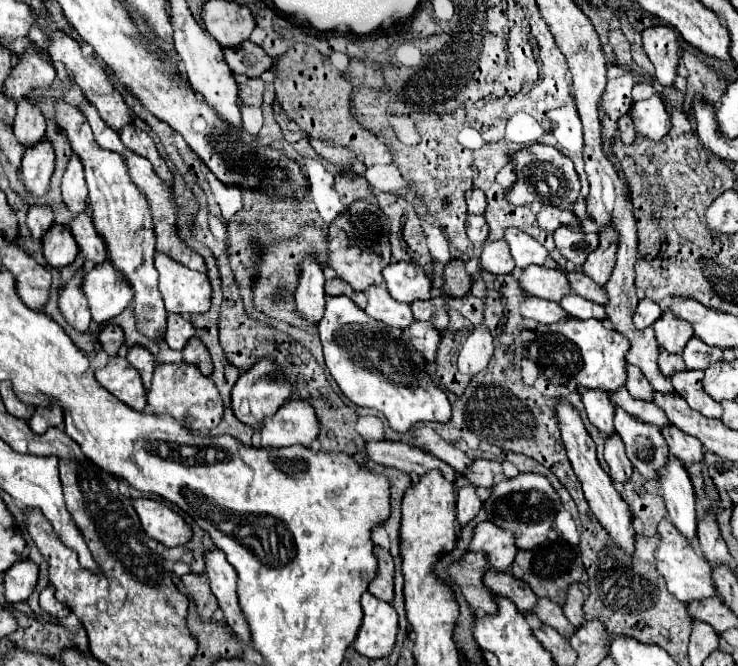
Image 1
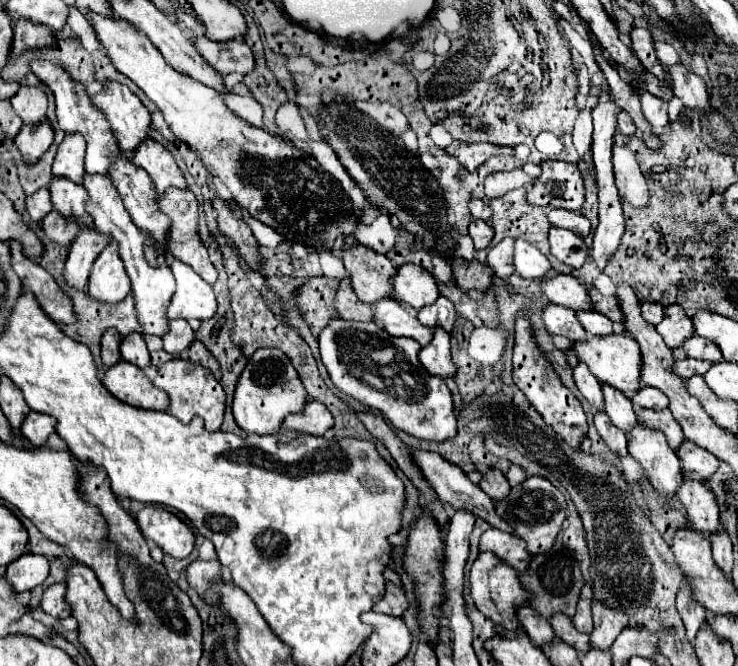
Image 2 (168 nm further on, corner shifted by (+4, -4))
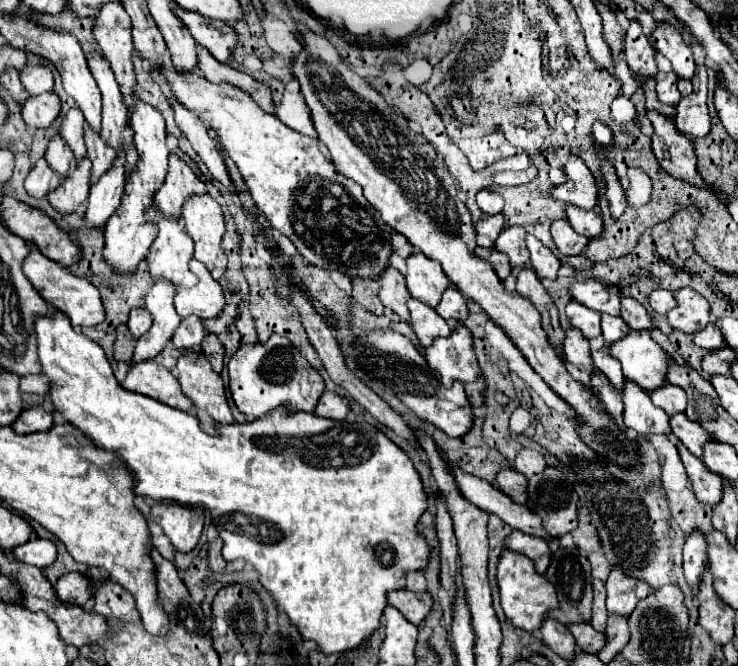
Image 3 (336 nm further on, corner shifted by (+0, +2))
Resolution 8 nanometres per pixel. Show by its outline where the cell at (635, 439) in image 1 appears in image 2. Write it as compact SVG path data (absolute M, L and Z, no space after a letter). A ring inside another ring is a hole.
M603 386L603 396L605 396L605 412L609 414L611 422L629 436L631 428L637 424L633 402L619 390L613 390L613 386Z

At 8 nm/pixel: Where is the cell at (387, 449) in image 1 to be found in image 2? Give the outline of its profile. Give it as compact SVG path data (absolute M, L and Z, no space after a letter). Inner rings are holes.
M413 450L413 460L415 460L415 464L423 470L425 478L431 482L433 490L437 492L437 496L439 496L443 502L447 502L451 508L455 508L455 510L467 510L467 512L471 512L473 516L483 518L485 522L489 522L489 524L491 524L493 528L497 528L497 530L513 532L513 528L511 528L503 518L497 516L497 512L495 512L495 502L493 502L477 484L473 484L473 482L467 478L467 474L465 474L459 466L447 462L443 456L439 456L439 454L435 454L435 452L421 452L421 450Z

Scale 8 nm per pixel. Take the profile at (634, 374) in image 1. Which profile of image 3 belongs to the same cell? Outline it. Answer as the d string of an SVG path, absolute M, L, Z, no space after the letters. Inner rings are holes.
M663 384L655 392L651 392L649 396L651 396L653 404L657 404L659 408L663 408L669 416L673 412L685 412L685 408L687 408L685 392L679 386L673 386L673 384Z

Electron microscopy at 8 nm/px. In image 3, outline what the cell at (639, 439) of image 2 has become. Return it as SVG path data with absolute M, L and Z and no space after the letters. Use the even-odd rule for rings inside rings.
M629 380L625 384L623 404L623 424L637 430L639 436L647 438L651 434L671 434L669 416L649 400L649 394L645 390L637 388L637 384L629 384Z

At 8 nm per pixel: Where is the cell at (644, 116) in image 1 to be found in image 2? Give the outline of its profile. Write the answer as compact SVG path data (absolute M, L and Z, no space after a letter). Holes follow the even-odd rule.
M641 94L641 106L643 106L645 118L651 122L653 128L663 128L669 122L667 102L663 102L661 98L653 94Z

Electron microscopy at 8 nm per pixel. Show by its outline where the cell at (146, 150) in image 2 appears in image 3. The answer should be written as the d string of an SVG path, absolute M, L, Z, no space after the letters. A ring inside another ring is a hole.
M177 154L169 156L169 176L155 192L155 204L167 216L181 216L181 206L189 194L205 194L205 184Z

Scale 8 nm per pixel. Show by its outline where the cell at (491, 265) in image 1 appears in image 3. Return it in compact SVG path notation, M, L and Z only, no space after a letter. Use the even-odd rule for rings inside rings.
M521 226L505 228L495 240L495 248L509 256L511 266L525 266L529 262L529 250L525 246L525 230Z

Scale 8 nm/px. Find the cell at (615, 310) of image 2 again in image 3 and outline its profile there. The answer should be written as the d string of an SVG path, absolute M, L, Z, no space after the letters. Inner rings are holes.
M621 298L621 318L633 330L647 330L647 328L651 328L651 316L633 298Z

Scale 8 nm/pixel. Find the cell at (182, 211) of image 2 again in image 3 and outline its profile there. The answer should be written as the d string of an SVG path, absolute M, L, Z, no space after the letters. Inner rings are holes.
M193 194L183 204L183 220L195 242L195 258L219 280L227 268L227 256L221 248L221 236L225 234L221 206L209 194Z

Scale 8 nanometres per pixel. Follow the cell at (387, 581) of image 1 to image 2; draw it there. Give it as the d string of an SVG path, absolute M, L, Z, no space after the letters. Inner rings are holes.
M387 568L387 570L385 570L385 580L387 580L387 592L385 592L383 600L373 606L373 610L401 618L403 612L405 612L407 606L409 606L407 596L405 596L405 592L403 592L401 578L399 578L391 568Z

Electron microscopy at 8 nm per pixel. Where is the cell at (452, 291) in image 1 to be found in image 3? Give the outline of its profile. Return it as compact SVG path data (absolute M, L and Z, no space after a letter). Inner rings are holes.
M491 248L491 250L483 250L481 256L483 256L491 266L493 266L495 274L501 276L501 280L505 280L505 278L509 276L511 266L509 266L509 258L507 258L505 254L501 254L501 252L497 252L495 248Z

